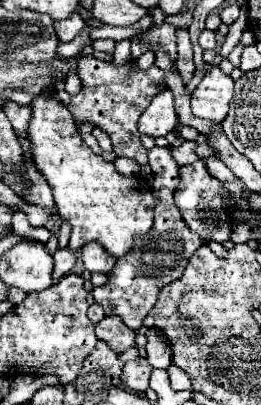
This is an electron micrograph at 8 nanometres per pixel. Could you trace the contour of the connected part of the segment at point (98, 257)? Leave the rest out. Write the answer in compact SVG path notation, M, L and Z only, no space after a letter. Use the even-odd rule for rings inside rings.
M89 242L87 246L81 248L81 256L83 256L83 264L85 268L93 274L93 272L101 272L101 274L109 274L109 270L113 270L115 266L115 258L105 254L105 250L101 248L101 244L97 242Z

